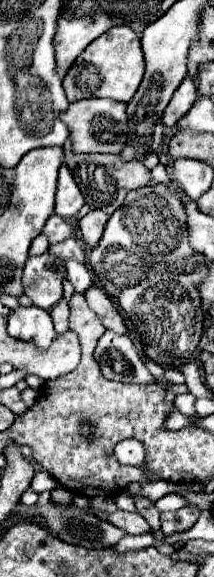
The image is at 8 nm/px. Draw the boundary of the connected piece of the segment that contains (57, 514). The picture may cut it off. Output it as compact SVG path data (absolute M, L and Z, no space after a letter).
M49 491L39 494L37 506L43 522L63 542L97 550L97 548L111 548L125 536L121 528L105 520L99 520L93 512L83 512L75 506L69 508L53 506Z

